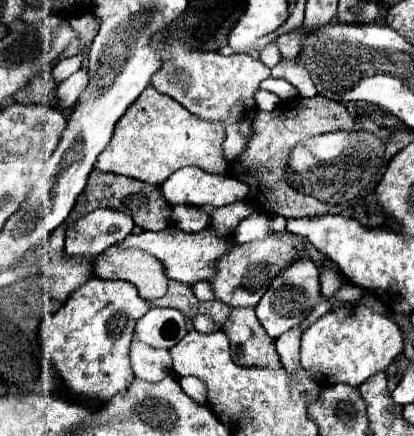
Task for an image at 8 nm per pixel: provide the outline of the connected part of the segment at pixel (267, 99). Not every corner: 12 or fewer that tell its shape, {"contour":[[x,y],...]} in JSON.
{"contour":[[259,89],[255,105],[259,111],[273,111],[279,97]]}

